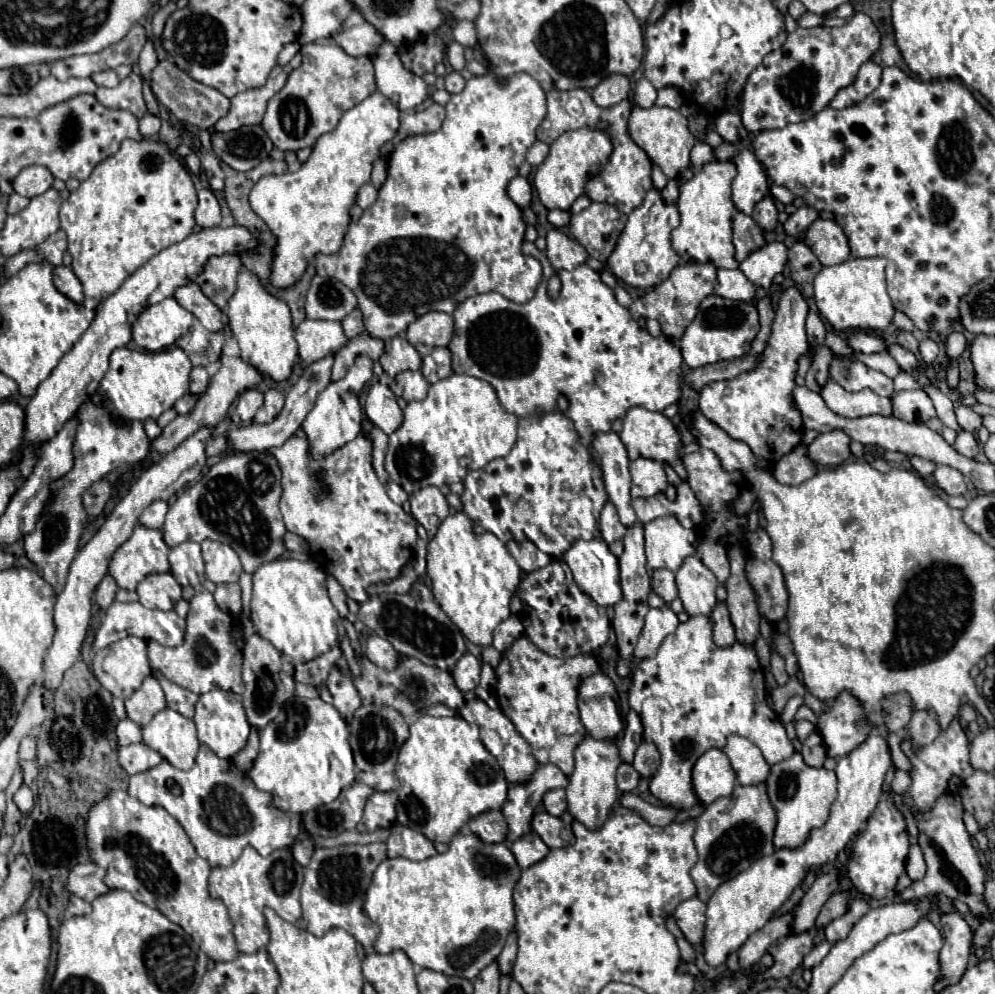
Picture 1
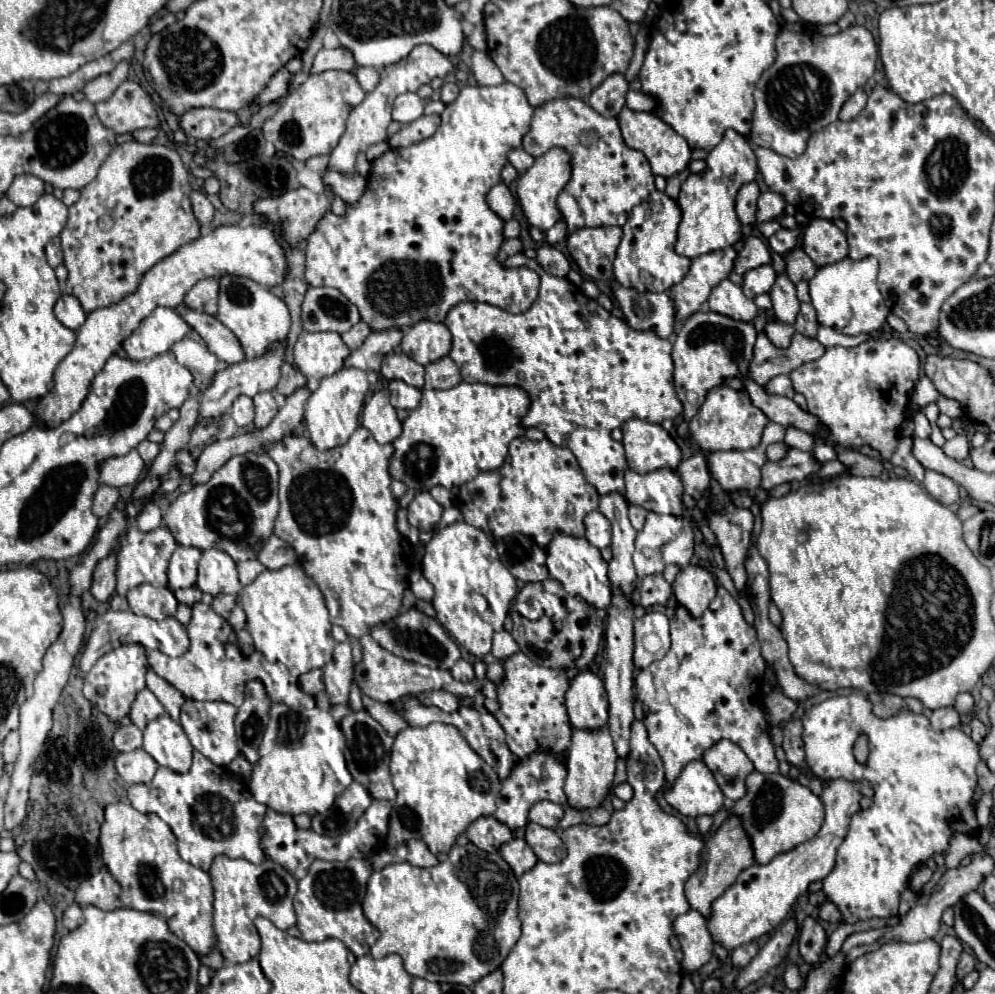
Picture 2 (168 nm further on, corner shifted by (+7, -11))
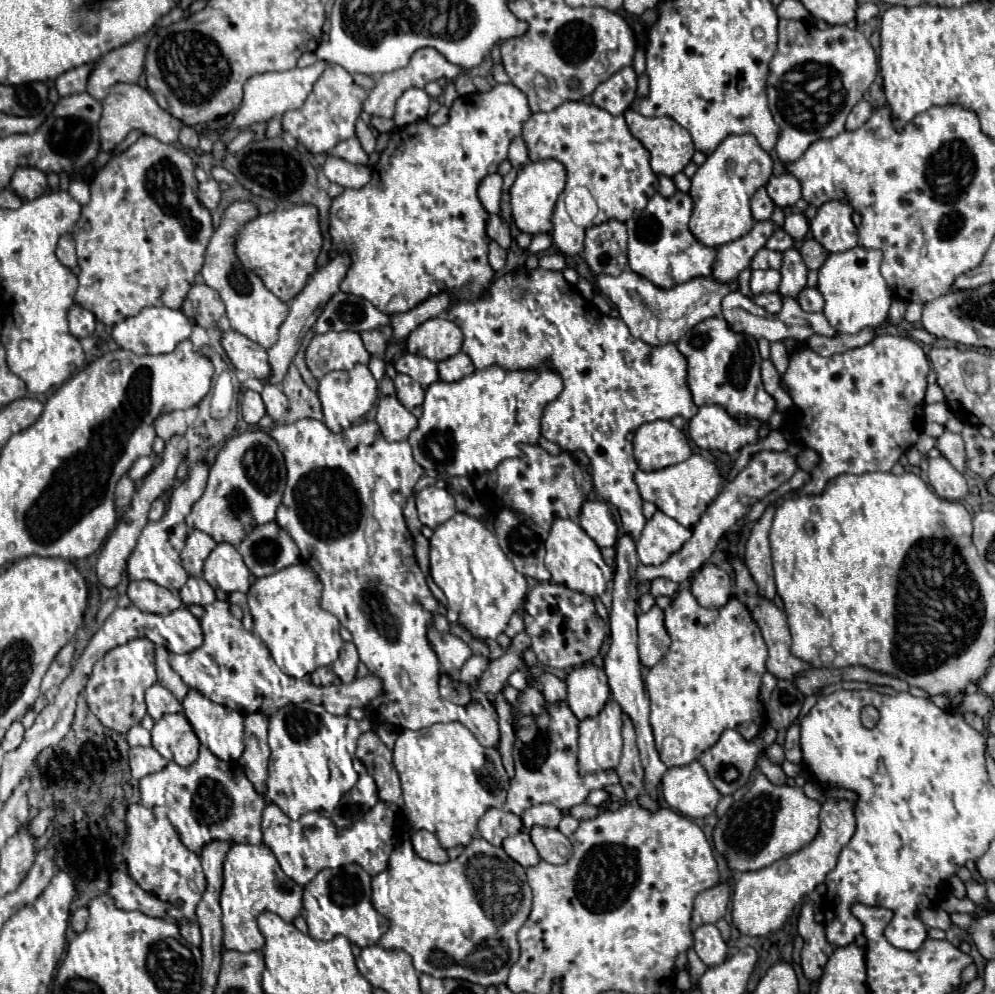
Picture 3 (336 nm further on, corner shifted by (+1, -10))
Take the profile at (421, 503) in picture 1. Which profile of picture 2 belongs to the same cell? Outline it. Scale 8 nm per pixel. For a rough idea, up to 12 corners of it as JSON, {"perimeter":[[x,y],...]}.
{"perimeter":[[428,491],[408,505],[408,523],[432,531],[442,507]]}

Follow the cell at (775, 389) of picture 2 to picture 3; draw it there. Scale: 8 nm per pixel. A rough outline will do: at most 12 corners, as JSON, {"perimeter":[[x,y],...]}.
{"perimeter":[[784,342],[770,344],[770,360],[780,374],[788,366]]}

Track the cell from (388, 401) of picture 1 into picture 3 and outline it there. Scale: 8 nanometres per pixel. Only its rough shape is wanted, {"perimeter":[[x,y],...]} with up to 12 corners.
{"perimeter":[[382,396],[376,422],[388,442],[408,440],[416,416]]}

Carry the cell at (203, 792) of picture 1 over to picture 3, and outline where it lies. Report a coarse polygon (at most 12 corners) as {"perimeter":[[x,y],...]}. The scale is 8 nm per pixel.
{"perimeter":[[206,746],[140,780],[182,844],[260,844],[266,800]]}

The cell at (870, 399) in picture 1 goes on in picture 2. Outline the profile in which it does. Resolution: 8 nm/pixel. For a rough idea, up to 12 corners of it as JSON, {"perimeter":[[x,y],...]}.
{"perimeter":[[892,337],[828,347],[794,389],[846,473],[894,453],[918,353]]}

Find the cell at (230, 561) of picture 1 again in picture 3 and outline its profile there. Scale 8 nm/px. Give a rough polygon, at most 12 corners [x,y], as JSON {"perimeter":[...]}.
{"perimeter":[[232,544],[204,560],[216,590],[248,592],[250,572]]}

